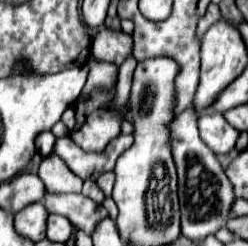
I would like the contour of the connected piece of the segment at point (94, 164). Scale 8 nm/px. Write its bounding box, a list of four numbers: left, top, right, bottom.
[54,134,134,180]

